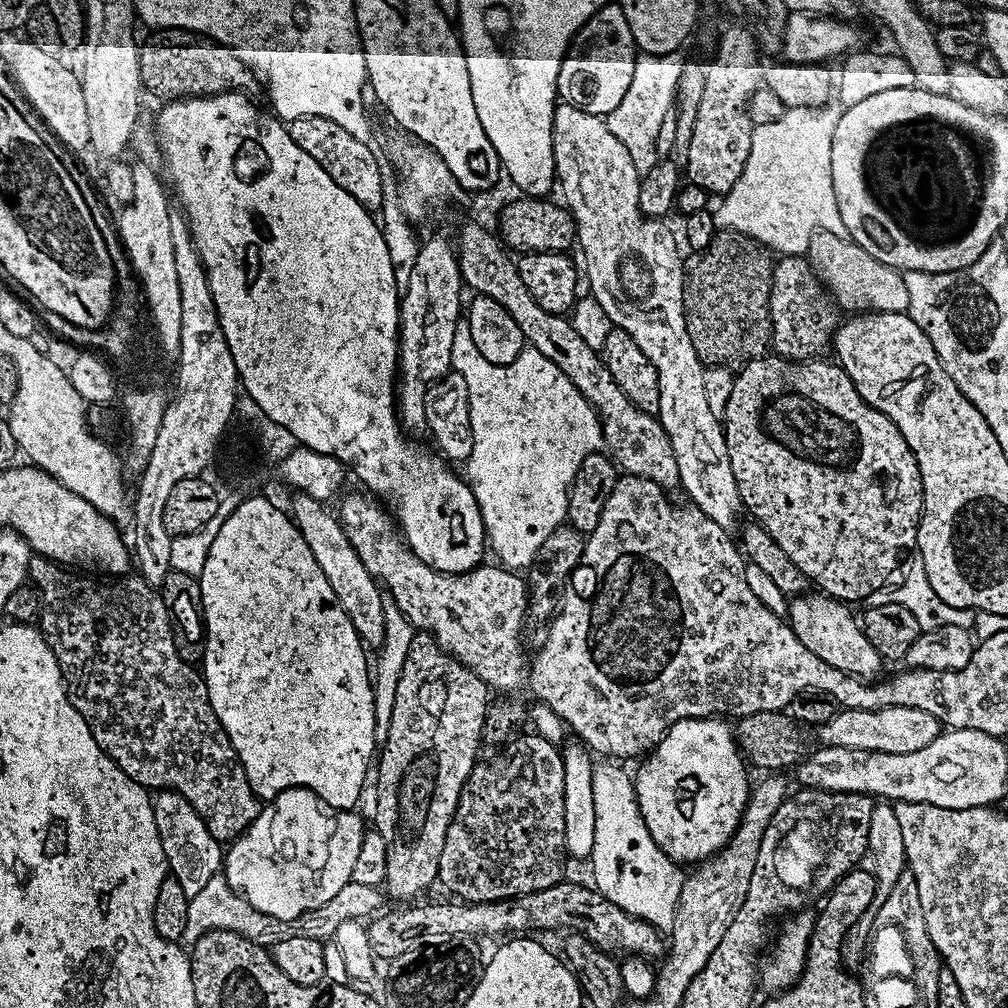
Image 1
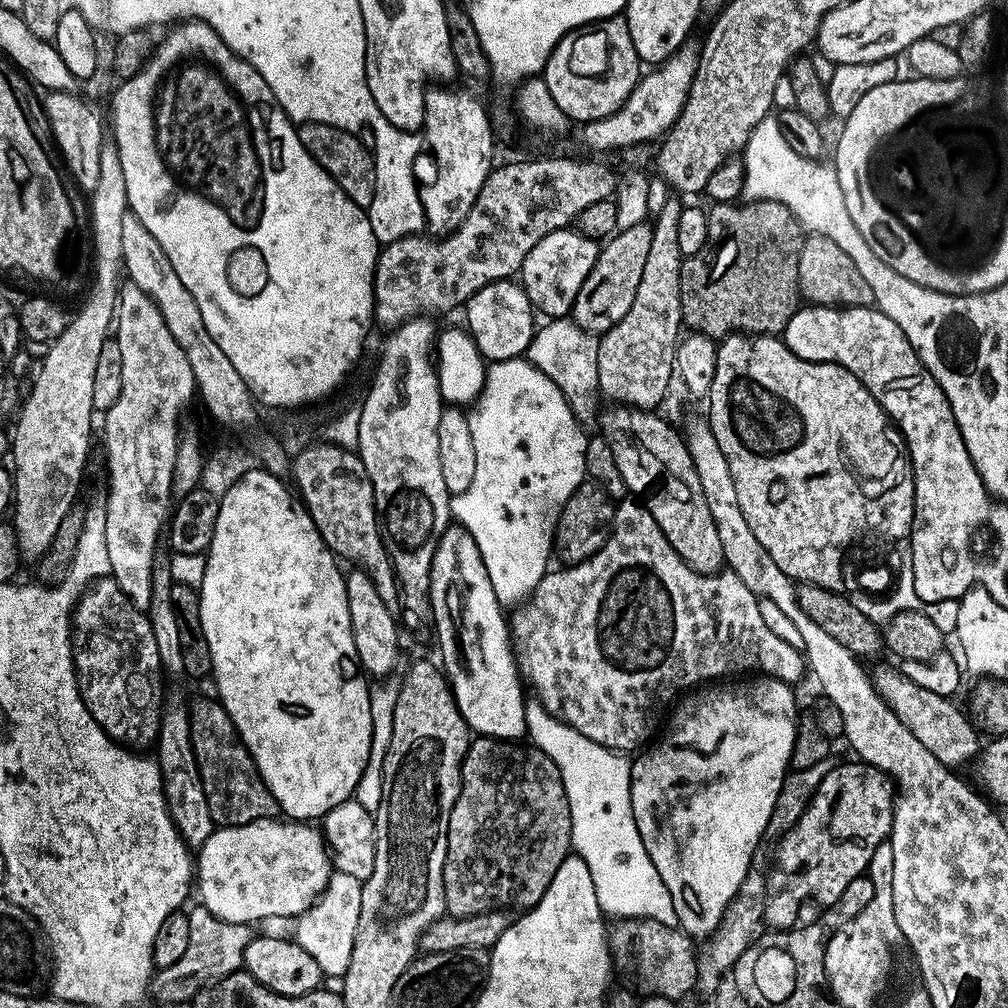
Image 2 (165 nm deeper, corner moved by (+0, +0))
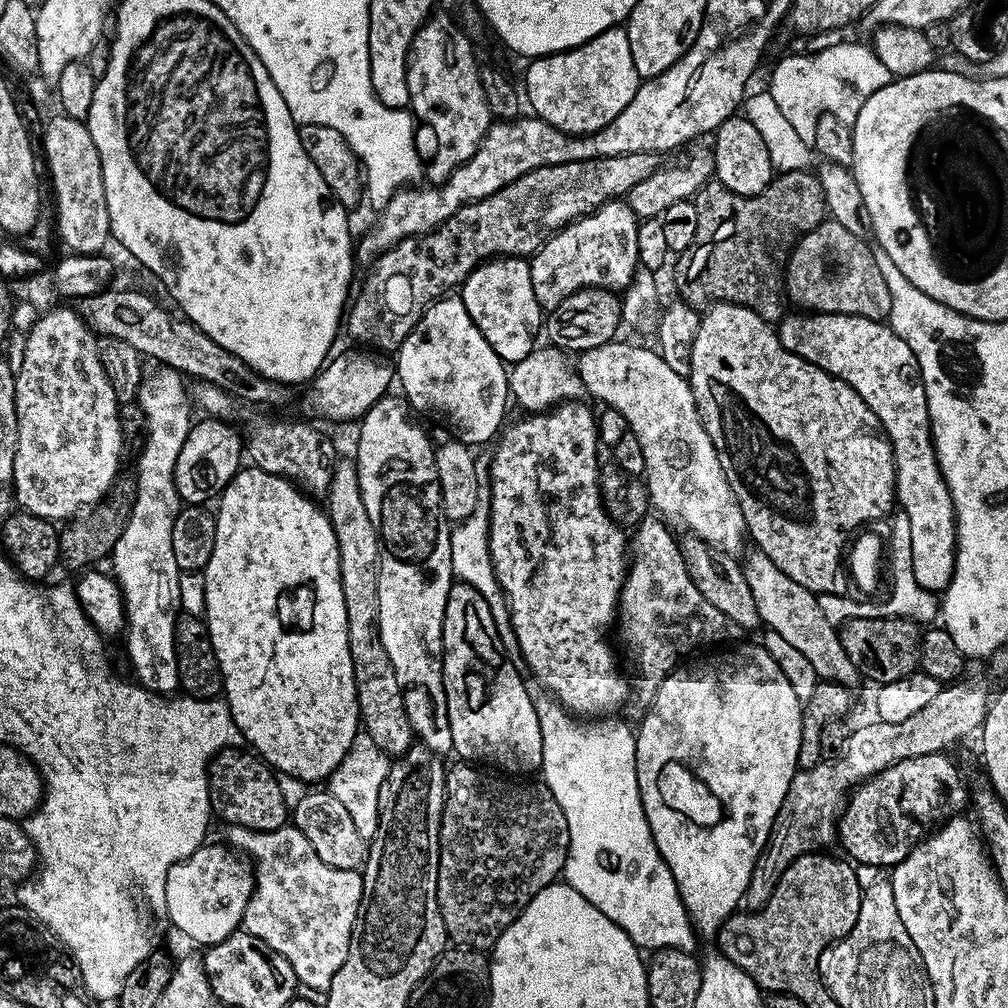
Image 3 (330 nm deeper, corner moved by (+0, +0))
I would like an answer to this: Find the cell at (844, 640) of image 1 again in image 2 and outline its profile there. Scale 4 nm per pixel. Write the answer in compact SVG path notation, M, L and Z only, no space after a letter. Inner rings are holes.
M896 666L871 669L870 675L876 693L888 703L890 710L894 710L898 722L902 722L902 726L906 726L906 730L910 730L910 734L914 734L914 738L918 738L918 742L922 742L922 746L926 746L926 750L930 750L930 754L938 758L938 762L956 770L959 769L959 764L977 759L982 748L982 743L980 744L979 738L976 737L977 725L969 719L966 712L964 717L964 712L955 704L955 699L917 686L916 683L910 682L910 678L903 676Z

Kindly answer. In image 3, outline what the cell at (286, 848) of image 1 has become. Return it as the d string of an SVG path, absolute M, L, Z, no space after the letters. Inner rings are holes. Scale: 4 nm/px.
M205 843L187 860L170 866L170 874L166 874L166 913L182 935L203 946L222 942L241 927L254 887L254 872L249 861L237 855L231 847L221 844Z

